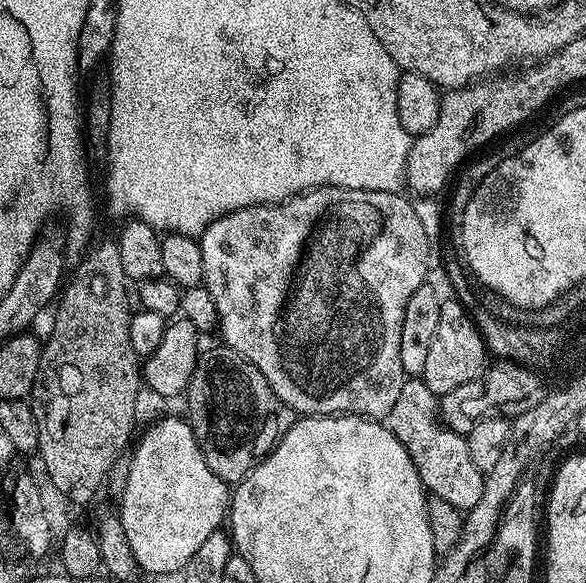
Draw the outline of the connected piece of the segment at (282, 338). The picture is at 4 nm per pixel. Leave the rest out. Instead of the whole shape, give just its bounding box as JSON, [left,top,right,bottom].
[200,185,432,419]

